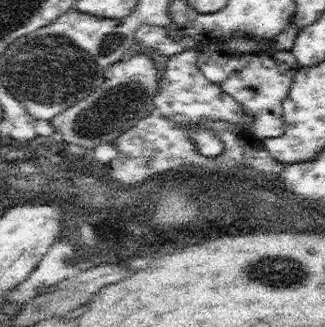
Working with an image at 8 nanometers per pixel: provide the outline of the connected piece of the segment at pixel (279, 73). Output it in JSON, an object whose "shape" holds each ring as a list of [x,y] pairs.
{"shape":[[[215,45],[204,46],[197,58],[197,65],[202,74],[215,84],[220,85],[244,111],[251,114],[249,130],[258,138],[276,138],[284,134],[283,100],[288,96],[294,82],[295,74],[301,69],[294,53],[264,52],[264,54],[242,53],[234,54],[220,48],[216,52]]]}

